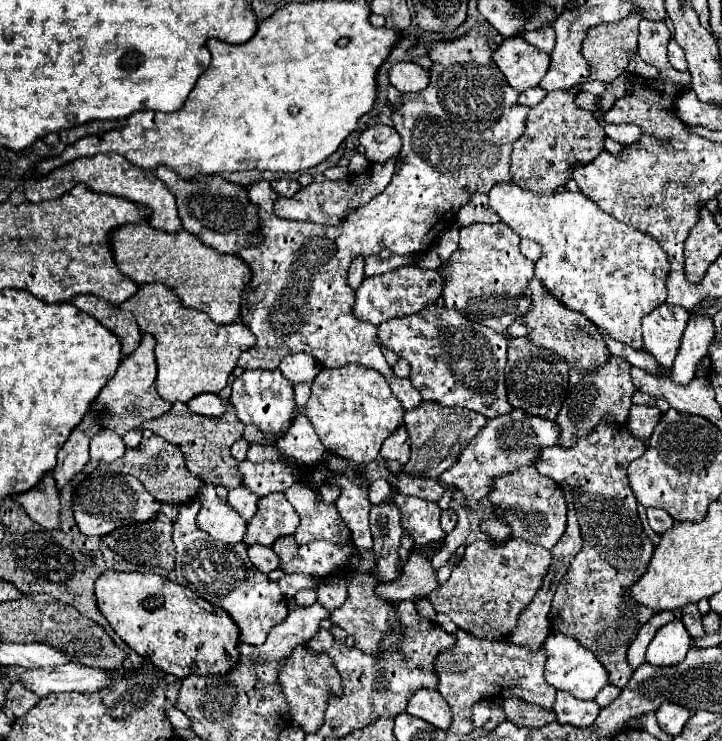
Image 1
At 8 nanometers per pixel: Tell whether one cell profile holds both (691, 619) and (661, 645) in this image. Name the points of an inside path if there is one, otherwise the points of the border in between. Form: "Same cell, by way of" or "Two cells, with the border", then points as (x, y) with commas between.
Two cells, with the border (680, 620), (683, 622), (683, 625), (687, 628), (687, 631), (691, 634), (691, 637), (694, 640)

